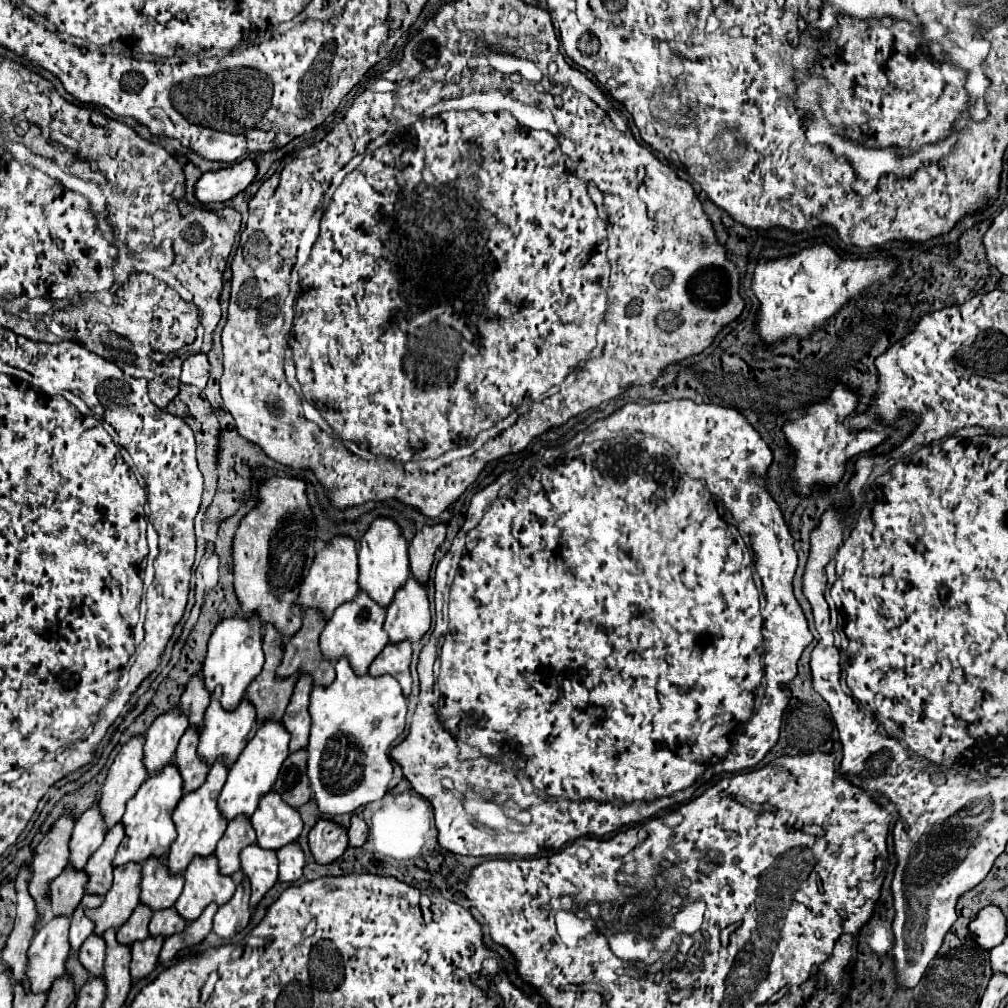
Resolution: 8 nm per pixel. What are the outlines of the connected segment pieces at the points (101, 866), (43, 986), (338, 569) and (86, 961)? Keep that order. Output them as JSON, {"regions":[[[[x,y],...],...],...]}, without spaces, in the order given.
{"regions":[[[[117,822],[113,828],[107,830],[103,844],[99,846],[99,850],[95,850],[95,854],[91,854],[85,870],[89,874],[89,884],[85,892],[93,892],[93,894],[105,894],[111,888],[113,882],[113,858],[117,854],[117,848],[123,840],[125,834],[125,826],[123,822]]],[[[55,916],[43,924],[31,940],[31,962],[27,968],[31,992],[47,992],[53,980],[65,974],[65,962],[71,950],[69,926],[71,916]]],[[[335,536],[331,542],[325,544],[323,550],[317,552],[315,556],[315,564],[311,566],[307,578],[303,580],[301,586],[301,594],[299,594],[299,604],[303,608],[319,608],[325,618],[331,618],[333,610],[355,598],[355,594],[359,592],[359,564],[357,564],[357,544],[351,536]]],[[[91,934],[79,950],[79,960],[81,964],[89,970],[91,976],[101,976],[103,974],[103,960],[105,960],[105,940],[99,934]]]]}

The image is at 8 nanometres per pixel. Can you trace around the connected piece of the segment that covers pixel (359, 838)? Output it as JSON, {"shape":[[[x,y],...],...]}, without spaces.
{"shape":[[[357,814],[351,816],[351,826],[349,826],[349,846],[363,846],[369,834],[369,826],[365,824],[365,820]]]}

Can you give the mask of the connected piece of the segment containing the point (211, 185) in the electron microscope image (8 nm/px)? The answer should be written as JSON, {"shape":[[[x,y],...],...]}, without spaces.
{"shape":[[[249,158],[215,172],[205,172],[195,184],[195,198],[203,204],[231,200],[253,182],[255,174],[257,166]]]}

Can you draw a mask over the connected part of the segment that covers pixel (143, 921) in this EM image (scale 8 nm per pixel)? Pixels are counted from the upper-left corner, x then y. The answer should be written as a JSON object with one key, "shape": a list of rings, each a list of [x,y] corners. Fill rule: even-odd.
{"shape":[[[137,904],[129,920],[117,930],[119,942],[131,946],[135,940],[143,940],[149,936],[149,920],[151,920],[151,910],[145,904]]]}

